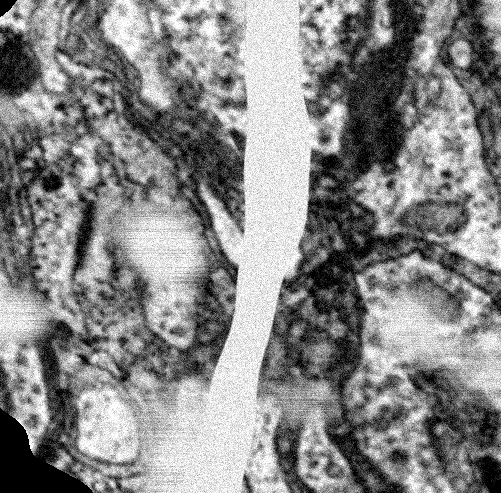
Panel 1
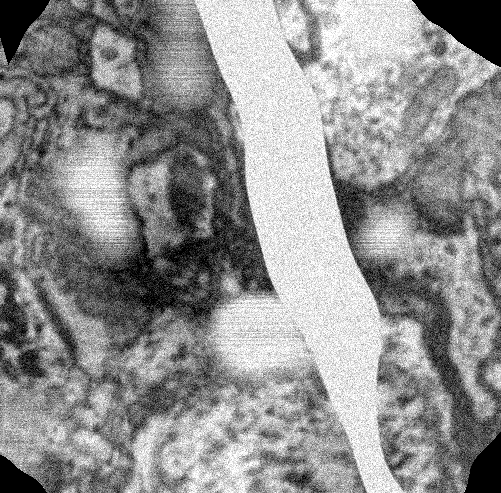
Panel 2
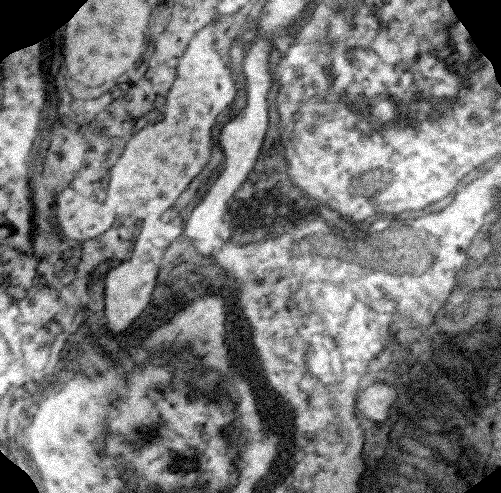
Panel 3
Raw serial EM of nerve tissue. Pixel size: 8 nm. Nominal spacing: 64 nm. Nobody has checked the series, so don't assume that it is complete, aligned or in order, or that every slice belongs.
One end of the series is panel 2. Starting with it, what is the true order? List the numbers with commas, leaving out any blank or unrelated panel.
2, 1, 3

